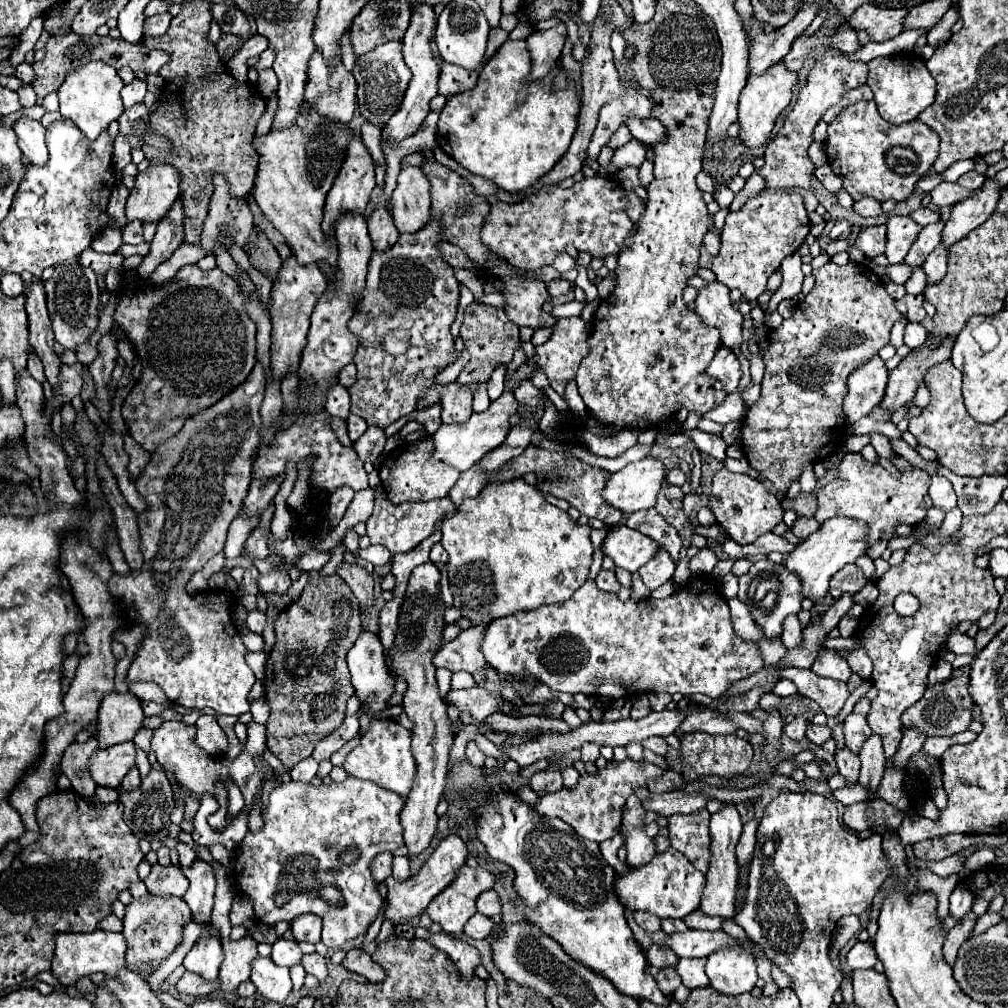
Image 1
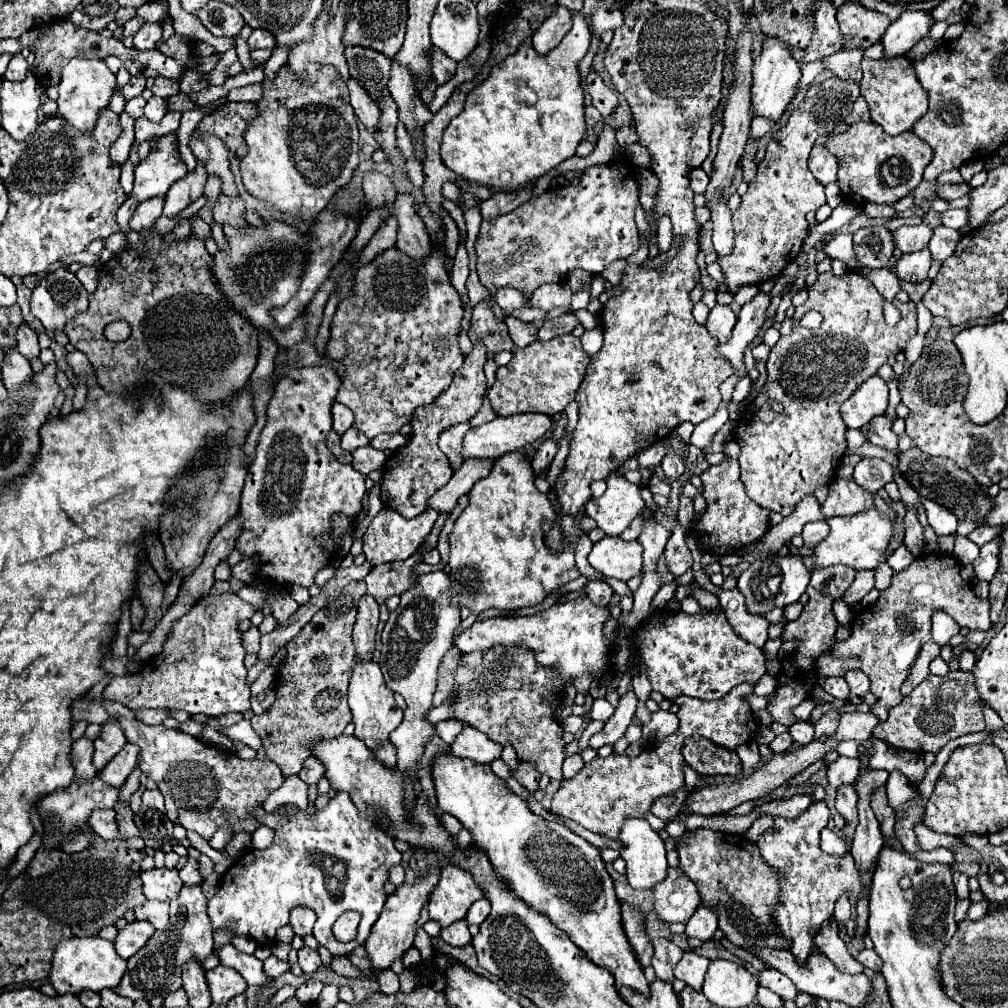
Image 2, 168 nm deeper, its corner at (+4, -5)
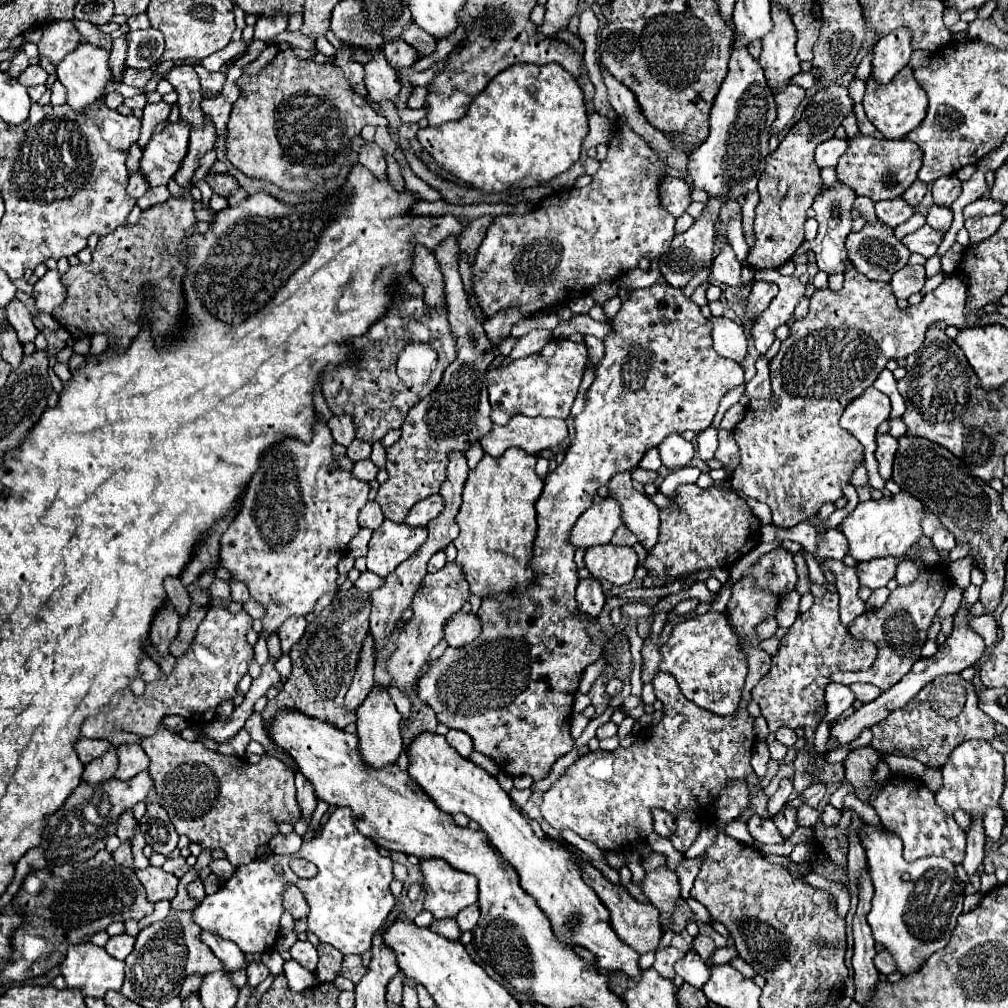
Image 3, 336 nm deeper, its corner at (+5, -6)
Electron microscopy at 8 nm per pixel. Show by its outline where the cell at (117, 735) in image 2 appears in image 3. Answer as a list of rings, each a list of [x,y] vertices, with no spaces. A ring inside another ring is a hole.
[[[111,746],[101,758],[95,758],[85,766],[83,780],[91,784],[99,784],[99,782],[111,780],[115,770],[117,770],[117,748]]]

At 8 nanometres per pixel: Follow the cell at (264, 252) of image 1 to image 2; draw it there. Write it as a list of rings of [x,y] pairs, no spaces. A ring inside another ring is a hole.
[[[220,193],[216,205],[214,205],[214,221],[224,225],[230,223],[234,227],[244,227],[244,201],[242,197],[228,197]]]

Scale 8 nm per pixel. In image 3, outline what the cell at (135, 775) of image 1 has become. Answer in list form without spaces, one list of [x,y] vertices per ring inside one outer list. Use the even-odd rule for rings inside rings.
[[[121,842],[121,846],[113,852],[113,858],[119,864],[127,864],[133,868],[133,856],[131,856],[131,842]]]

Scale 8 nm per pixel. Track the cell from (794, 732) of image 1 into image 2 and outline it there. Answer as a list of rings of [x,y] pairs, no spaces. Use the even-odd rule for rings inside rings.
[[[782,733],[782,735],[778,735],[772,743],[770,743],[770,749],[774,751],[774,753],[786,753],[790,747],[792,747],[792,739],[790,739],[790,735],[788,733]]]

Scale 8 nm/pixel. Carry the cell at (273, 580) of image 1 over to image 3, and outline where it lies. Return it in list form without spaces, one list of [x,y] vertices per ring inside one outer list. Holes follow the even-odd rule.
[[[291,616],[291,618],[287,618],[281,624],[279,638],[281,638],[281,650],[283,650],[283,654],[287,654],[291,650],[291,646],[295,642],[299,642],[299,638],[305,632],[305,626],[307,626],[307,620],[301,618],[301,616]]]

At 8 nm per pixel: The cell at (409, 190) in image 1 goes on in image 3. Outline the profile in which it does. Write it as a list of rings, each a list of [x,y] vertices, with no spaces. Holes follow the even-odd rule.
[[[415,246],[413,248],[413,266],[411,274],[415,280],[423,286],[425,290],[425,302],[427,306],[435,308],[445,302],[445,292],[443,292],[443,274],[439,270],[439,264],[425,246]]]

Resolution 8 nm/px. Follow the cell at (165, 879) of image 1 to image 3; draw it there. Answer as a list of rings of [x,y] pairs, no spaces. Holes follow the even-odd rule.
[[[149,866],[145,870],[137,870],[137,876],[147,890],[149,902],[155,904],[159,900],[173,900],[175,898],[177,884],[179,884],[179,878],[175,874],[169,874],[163,868]]]

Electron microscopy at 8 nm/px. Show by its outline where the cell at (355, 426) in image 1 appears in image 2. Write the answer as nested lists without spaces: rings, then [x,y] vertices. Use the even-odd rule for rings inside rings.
[[[350,427],[344,435],[342,435],[342,449],[344,451],[354,451],[354,449],[358,449],[358,447],[364,447],[364,445],[368,445],[370,441],[368,441],[368,437],[364,435],[364,433],[360,433],[360,431],[356,431],[354,427]]]

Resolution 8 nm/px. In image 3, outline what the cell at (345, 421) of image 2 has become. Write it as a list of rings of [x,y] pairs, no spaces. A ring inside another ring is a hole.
[[[341,414],[341,416],[331,416],[331,420],[327,422],[331,434],[333,434],[333,440],[337,444],[351,444],[351,440],[355,438],[355,432],[353,432],[353,422],[351,422],[351,416],[347,414]]]

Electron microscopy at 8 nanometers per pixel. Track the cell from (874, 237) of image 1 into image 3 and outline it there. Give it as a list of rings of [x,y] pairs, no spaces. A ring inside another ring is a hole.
[[[881,222],[865,224],[859,232],[851,232],[845,246],[855,268],[881,282],[889,282],[893,272],[901,270],[911,256],[903,242],[893,236],[893,228]]]

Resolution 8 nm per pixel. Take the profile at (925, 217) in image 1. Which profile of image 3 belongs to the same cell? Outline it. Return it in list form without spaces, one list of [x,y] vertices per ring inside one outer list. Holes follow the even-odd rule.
[[[979,198],[975,202],[971,202],[969,206],[965,206],[963,216],[965,218],[977,218],[977,216],[987,216],[987,214],[995,214],[1001,212],[1005,208],[1005,204],[999,204],[991,198]]]

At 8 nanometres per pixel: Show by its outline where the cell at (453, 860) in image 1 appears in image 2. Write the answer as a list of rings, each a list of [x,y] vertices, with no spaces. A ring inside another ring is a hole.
[[[432,869],[428,871],[424,877],[420,877],[418,883],[414,885],[400,885],[396,889],[396,893],[392,893],[382,909],[382,915],[378,917],[378,921],[372,927],[372,933],[368,937],[368,941],[364,943],[368,957],[372,961],[372,969],[380,971],[380,969],[388,969],[396,959],[402,959],[402,955],[412,947],[414,941],[414,933],[416,933],[416,921],[420,917],[420,909],[424,907],[424,903],[428,901],[432,889],[436,887],[440,877],[440,869]]]

